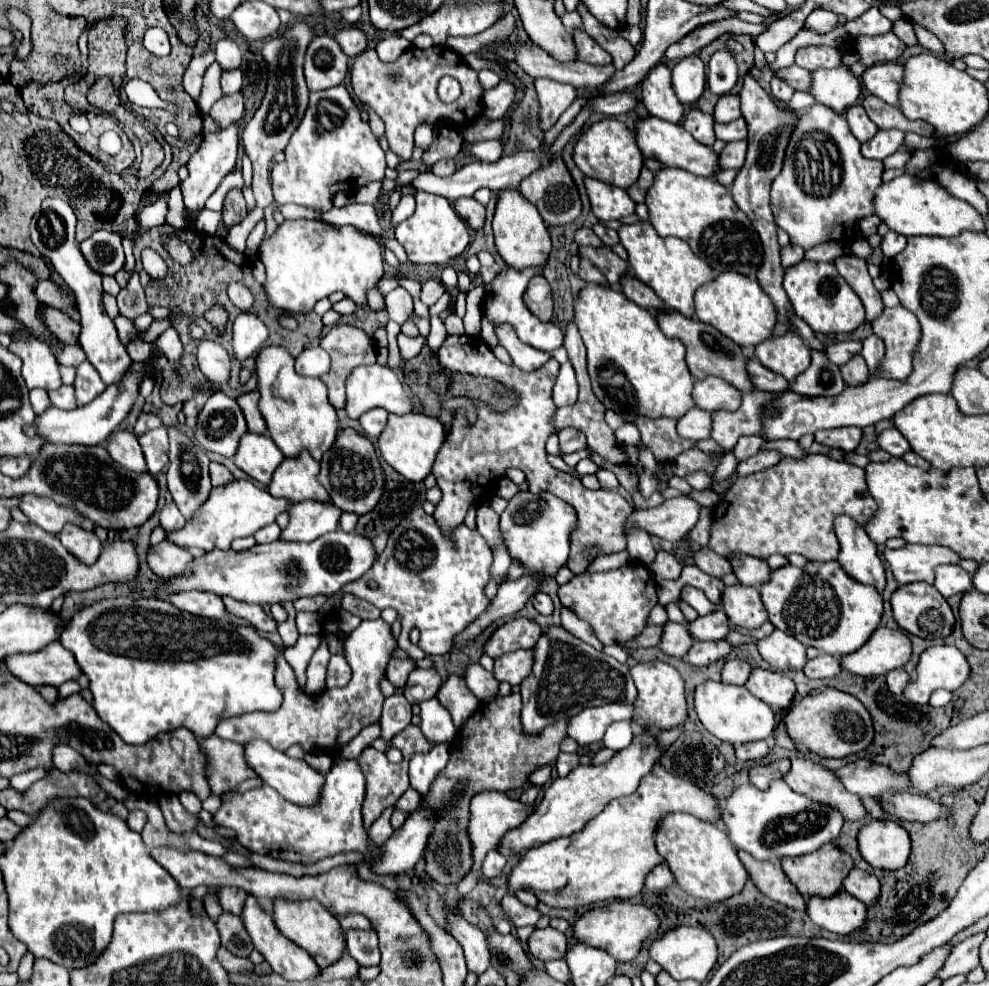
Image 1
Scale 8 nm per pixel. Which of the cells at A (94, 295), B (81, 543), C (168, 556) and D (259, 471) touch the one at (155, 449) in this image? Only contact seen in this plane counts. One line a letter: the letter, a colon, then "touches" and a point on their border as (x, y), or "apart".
A: apart
B: apart
C: apart
D: apart

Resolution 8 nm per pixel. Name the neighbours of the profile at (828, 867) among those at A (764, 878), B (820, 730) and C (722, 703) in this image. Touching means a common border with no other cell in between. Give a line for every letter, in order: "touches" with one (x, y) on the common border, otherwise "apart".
A: touches (791, 882)
B: apart
C: apart

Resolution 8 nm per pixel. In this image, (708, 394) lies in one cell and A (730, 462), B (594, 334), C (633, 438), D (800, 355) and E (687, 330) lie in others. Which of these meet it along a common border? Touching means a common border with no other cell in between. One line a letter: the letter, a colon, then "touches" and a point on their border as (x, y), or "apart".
A: apart
B: touches (691, 394)
C: apart
D: apart
E: touches (722, 379)

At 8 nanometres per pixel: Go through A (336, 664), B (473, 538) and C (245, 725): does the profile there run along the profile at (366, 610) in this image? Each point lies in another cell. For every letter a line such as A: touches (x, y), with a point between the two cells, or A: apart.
A: apart
B: touches (363, 599)
C: touches (370, 619)

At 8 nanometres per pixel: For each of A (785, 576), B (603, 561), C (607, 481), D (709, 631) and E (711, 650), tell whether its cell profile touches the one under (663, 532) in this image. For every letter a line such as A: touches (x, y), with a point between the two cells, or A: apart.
A: apart
B: apart
C: apart
D: apart
E: apart

